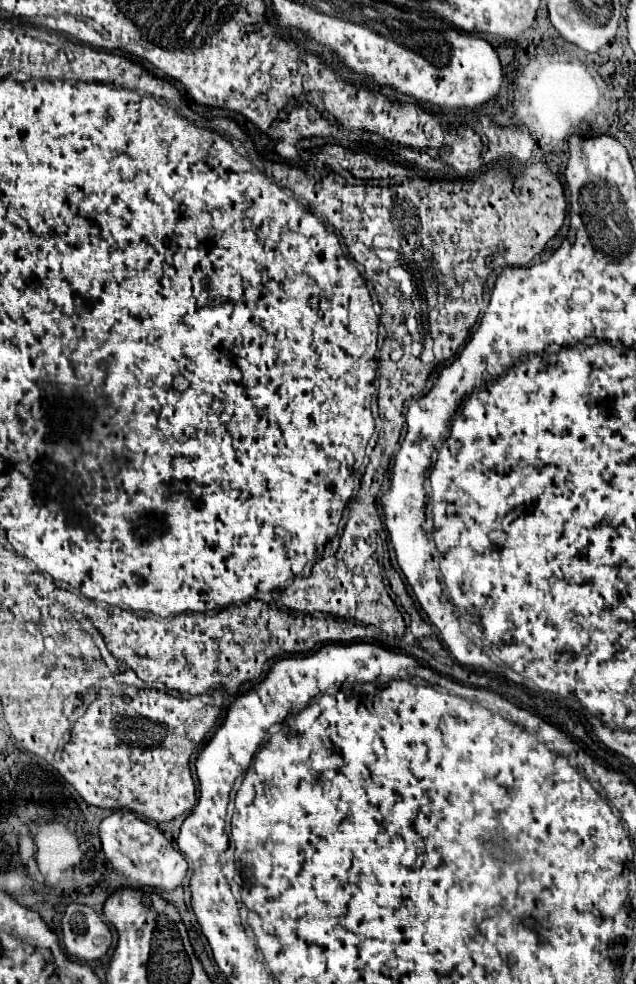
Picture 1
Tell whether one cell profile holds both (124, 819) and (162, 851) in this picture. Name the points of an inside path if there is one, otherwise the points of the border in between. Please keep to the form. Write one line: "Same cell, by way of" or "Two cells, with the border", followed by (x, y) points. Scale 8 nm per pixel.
Same cell, by way of (132, 830), (153, 831), (165, 848)

